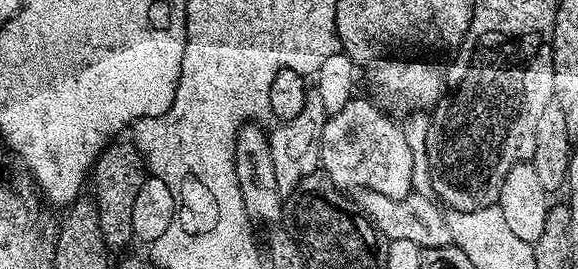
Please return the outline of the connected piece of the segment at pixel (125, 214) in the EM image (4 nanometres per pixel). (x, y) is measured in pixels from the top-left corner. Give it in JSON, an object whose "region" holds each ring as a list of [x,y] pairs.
{"region":[[[114,141],[101,152],[91,172],[91,198],[96,201],[99,211],[99,229],[103,233],[103,241],[110,252],[117,253],[133,239],[131,229],[131,208],[135,206],[135,196],[147,178],[147,168],[141,154],[132,142]]]}

